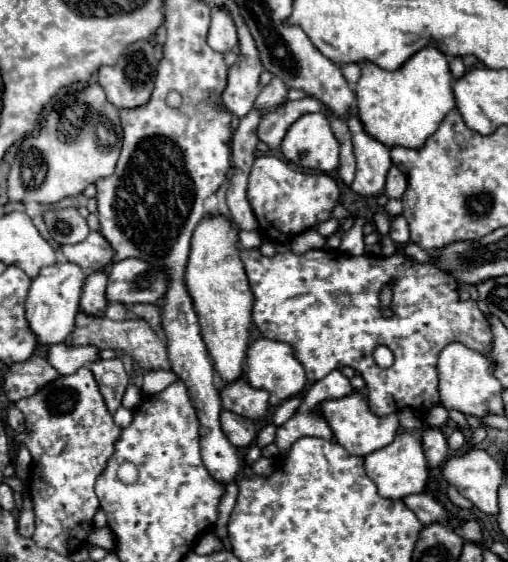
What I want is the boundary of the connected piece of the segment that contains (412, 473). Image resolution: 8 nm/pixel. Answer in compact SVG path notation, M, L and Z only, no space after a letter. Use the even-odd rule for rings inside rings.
M399 431L395 441L383 449L377 449L365 457L365 471L375 481L379 495L387 499L403 499L407 495L419 495L427 491L429 471L421 443L407 431Z

